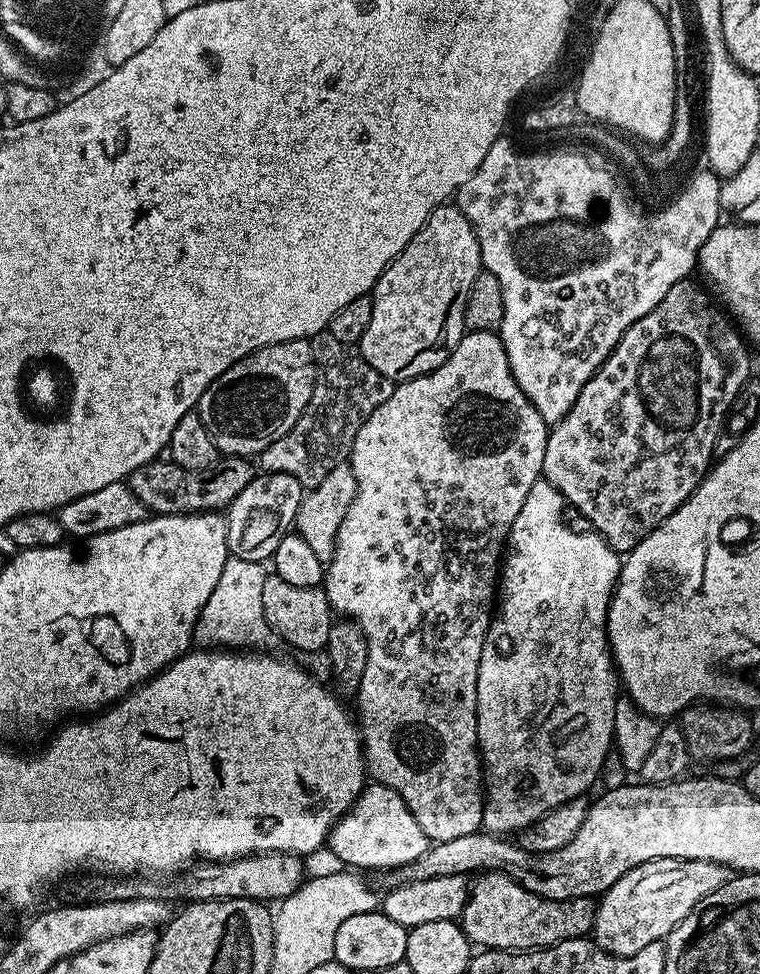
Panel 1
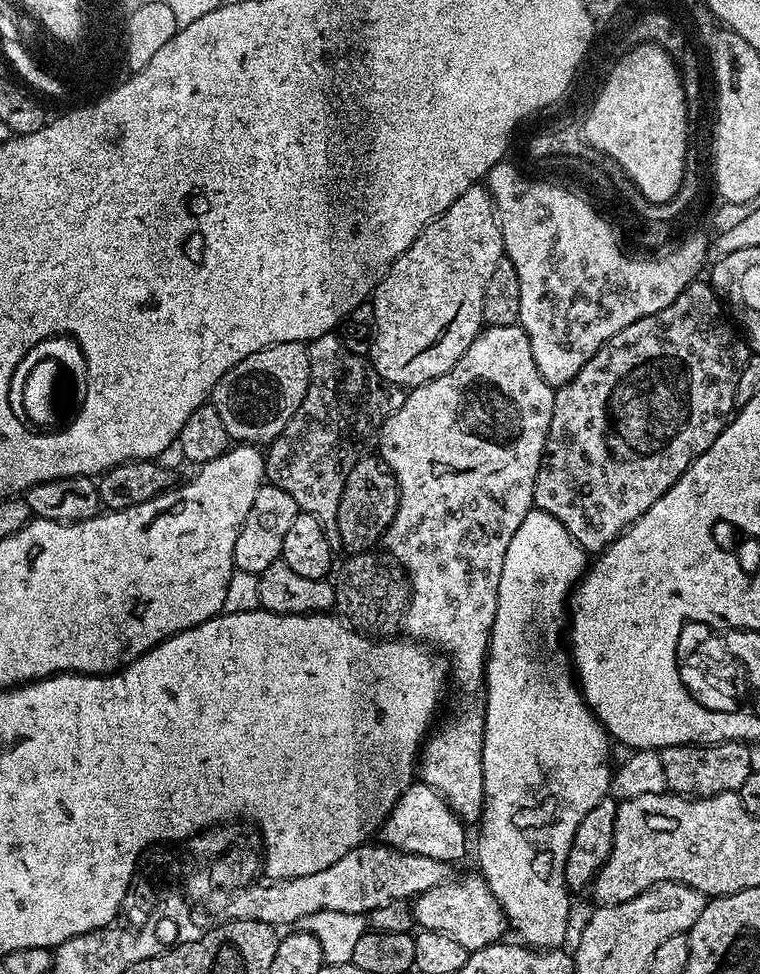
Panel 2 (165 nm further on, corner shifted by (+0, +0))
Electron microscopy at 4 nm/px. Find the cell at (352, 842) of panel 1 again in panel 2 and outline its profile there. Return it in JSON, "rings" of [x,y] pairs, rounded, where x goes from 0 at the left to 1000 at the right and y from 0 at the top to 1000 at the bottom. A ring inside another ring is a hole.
{"rings":[[[543,803],[524,819],[518,832],[505,841],[505,846],[500,849],[497,858],[504,866],[518,873],[529,873],[534,877],[555,877],[555,881],[576,881],[576,885],[591,889],[599,888],[599,883],[605,883],[618,875],[617,851],[611,843],[605,842],[592,832],[589,824],[578,817],[576,814],[564,806],[557,803]]]}

